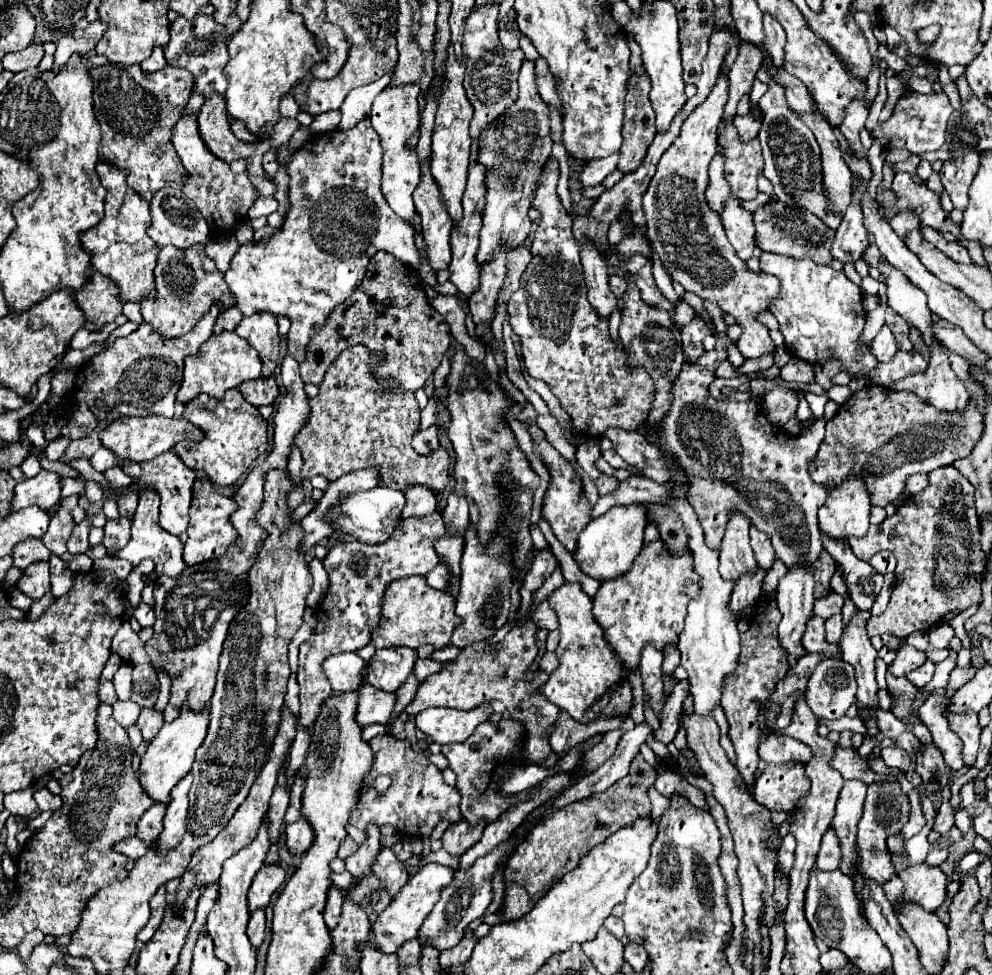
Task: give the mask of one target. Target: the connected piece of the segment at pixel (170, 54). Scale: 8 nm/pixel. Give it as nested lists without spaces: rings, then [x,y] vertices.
[[[197,15],[195,19],[177,17],[169,25],[169,33],[171,39],[167,45],[163,45],[167,63],[191,71],[195,77],[195,91],[203,95],[211,95],[211,93],[225,95],[227,77],[223,73],[223,67],[229,61],[229,53],[227,53],[227,35],[223,25],[215,23],[215,19],[209,15]]]

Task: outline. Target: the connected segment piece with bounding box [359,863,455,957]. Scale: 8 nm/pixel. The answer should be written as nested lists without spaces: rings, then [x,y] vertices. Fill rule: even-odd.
[[[437,863],[421,865],[419,871],[409,877],[405,889],[399,891],[399,897],[393,897],[393,901],[389,903],[389,907],[377,917],[375,923],[371,923],[373,939],[367,937],[365,943],[359,943],[359,957],[361,957],[361,951],[363,951],[367,945],[373,945],[373,947],[377,947],[377,949],[383,951],[383,953],[397,953],[397,949],[399,949],[405,941],[415,939],[415,937],[419,935],[421,923],[423,923],[425,917],[431,913],[433,905],[439,901],[439,891],[453,881],[453,873],[455,873],[453,869],[443,867],[443,865],[437,865]]]

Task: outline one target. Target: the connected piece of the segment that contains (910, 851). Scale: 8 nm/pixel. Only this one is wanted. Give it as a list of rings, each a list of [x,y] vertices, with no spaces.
[[[919,792],[922,810],[925,811],[926,825],[923,829],[912,838],[906,841],[907,854],[910,864],[924,863],[931,849],[931,845],[927,840],[927,836],[933,829],[933,821],[935,821],[935,813],[933,813],[933,803],[926,792]]]

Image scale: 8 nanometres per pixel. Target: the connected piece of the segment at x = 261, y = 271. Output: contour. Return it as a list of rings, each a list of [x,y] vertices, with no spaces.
[[[363,119],[361,123],[357,123],[353,129],[349,131],[331,131],[331,133],[317,133],[311,137],[311,141],[307,141],[293,157],[293,161],[289,163],[287,167],[287,175],[289,175],[289,213],[285,215],[283,219],[283,225],[281,225],[281,231],[275,233],[271,237],[271,241],[267,245],[263,245],[261,241],[254,244],[253,240],[241,245],[237,255],[233,257],[231,261],[231,267],[229,271],[225,273],[225,281],[229,285],[229,289],[235,293],[237,297],[237,309],[243,313],[243,315],[251,315],[251,313],[259,313],[259,311],[269,311],[269,313],[275,313],[275,315],[285,315],[289,321],[291,321],[291,329],[287,333],[287,353],[291,357],[295,357],[299,363],[305,359],[305,351],[307,351],[307,345],[311,343],[311,337],[323,329],[325,325],[325,319],[327,315],[337,307],[341,305],[351,293],[353,289],[359,287],[359,283],[363,281],[363,275],[365,275],[365,269],[367,269],[367,263],[369,259],[377,253],[377,251],[387,251],[391,255],[395,255],[399,261],[403,261],[405,265],[411,265],[411,267],[417,267],[419,263],[419,253],[415,249],[415,231],[409,223],[405,223],[399,215],[393,213],[393,209],[389,209],[387,201],[383,199],[383,193],[381,193],[381,143],[379,143],[379,135],[375,133],[375,129],[371,129],[371,121],[369,119]]]

